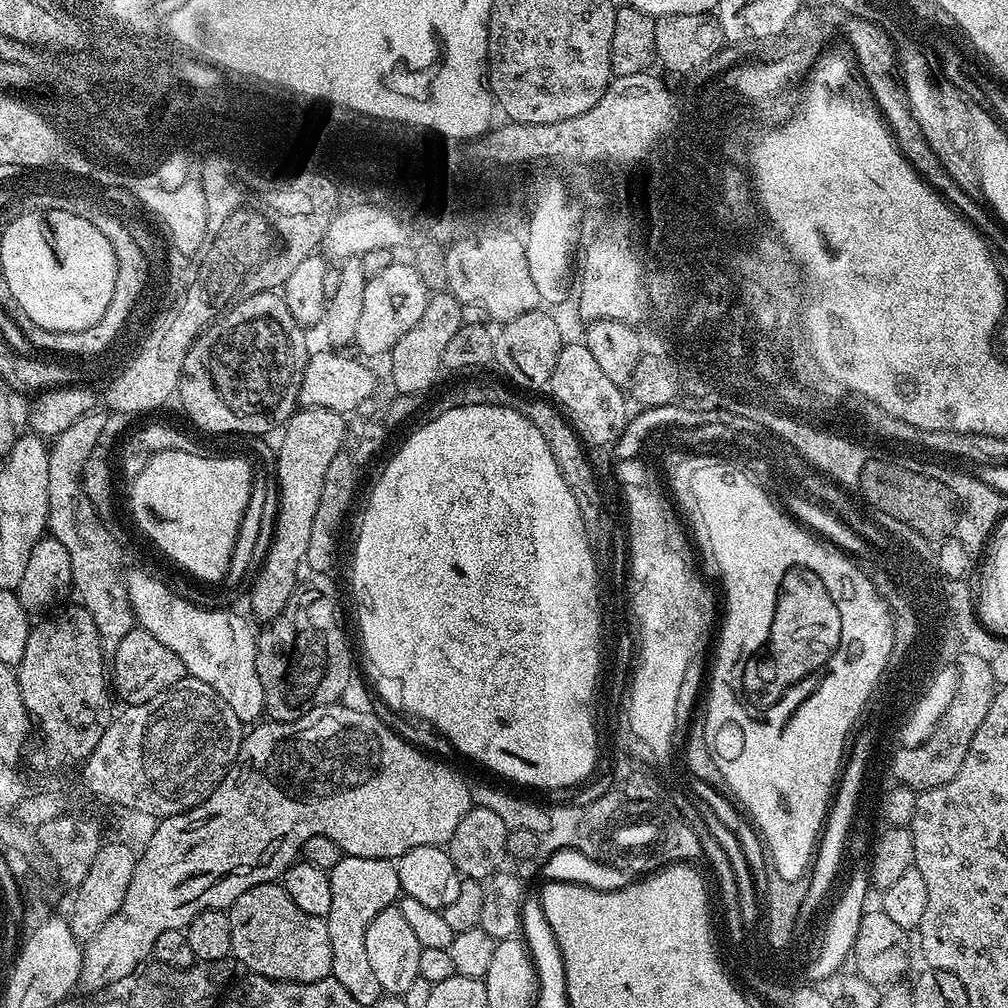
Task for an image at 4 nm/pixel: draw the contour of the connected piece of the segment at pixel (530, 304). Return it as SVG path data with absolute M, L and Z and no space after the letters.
M503 230L484 232L481 236L469 234L460 242L446 248L446 278L447 291L453 292L460 299L461 304L482 306L486 310L489 321L503 322L513 320L527 312L535 312L541 307L541 298L538 289L534 286L534 278L530 278L530 262L526 262L524 241L514 233Z

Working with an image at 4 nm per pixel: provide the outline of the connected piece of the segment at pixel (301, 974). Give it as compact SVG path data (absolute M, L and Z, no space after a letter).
M276 882L255 884L246 894L235 900L227 909L230 918L230 942L232 956L237 965L245 964L249 973L265 976L271 980L289 980L290 982L318 982L332 975L332 955L330 954L330 930L325 917L306 914L290 902L290 894Z

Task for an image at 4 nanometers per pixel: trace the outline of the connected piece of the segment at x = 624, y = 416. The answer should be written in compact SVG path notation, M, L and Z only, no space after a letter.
M568 342L560 349L558 362L554 362L551 392L551 399L562 409L568 423L576 429L576 435L585 445L615 445L629 422L629 401L626 399L625 389L606 376L584 342Z

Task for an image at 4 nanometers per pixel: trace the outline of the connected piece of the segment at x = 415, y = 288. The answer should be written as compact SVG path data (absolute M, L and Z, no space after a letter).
M392 263L386 266L386 270L371 273L366 282L366 295L358 318L355 351L365 352L360 353L365 357L383 357L391 352L394 342L398 342L398 338L402 338L402 334L406 334L406 330L410 330L410 326L418 322L418 318L422 318L429 295L428 287L422 282L422 278L418 278L418 270L410 266Z

